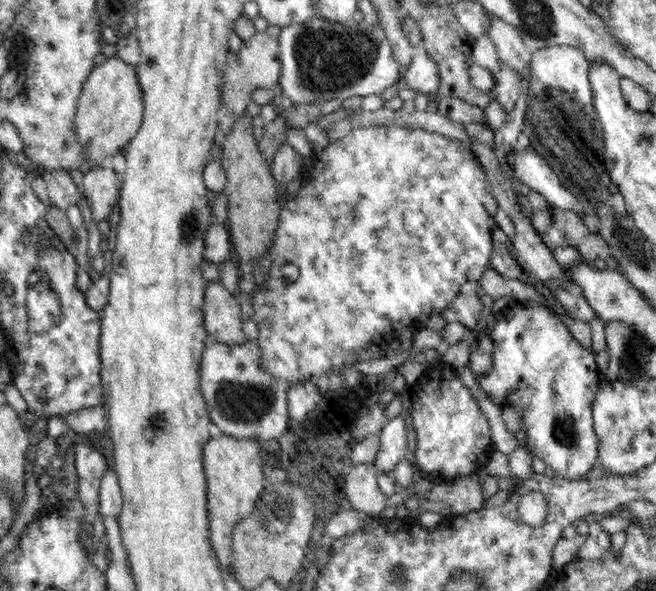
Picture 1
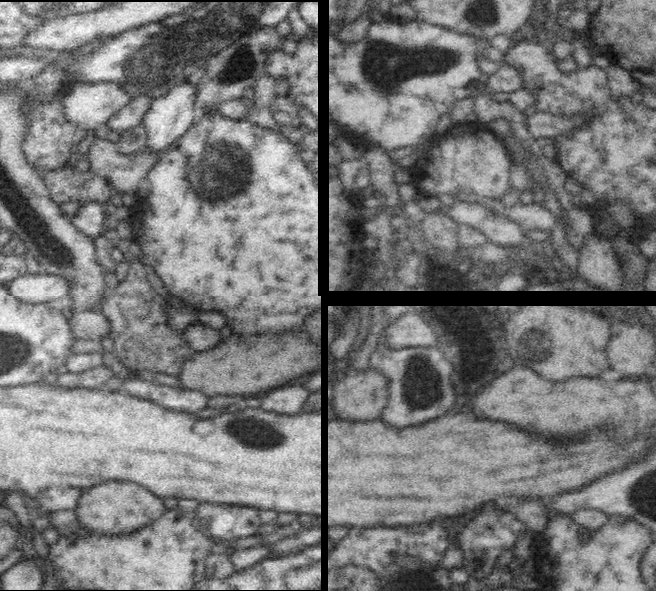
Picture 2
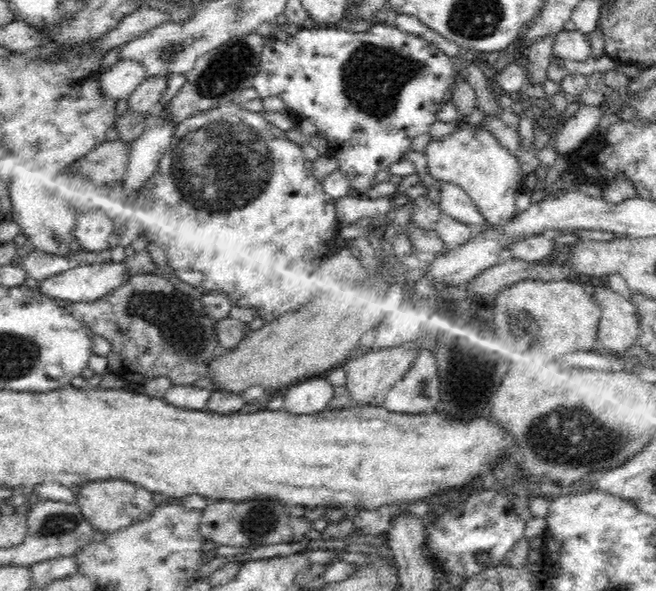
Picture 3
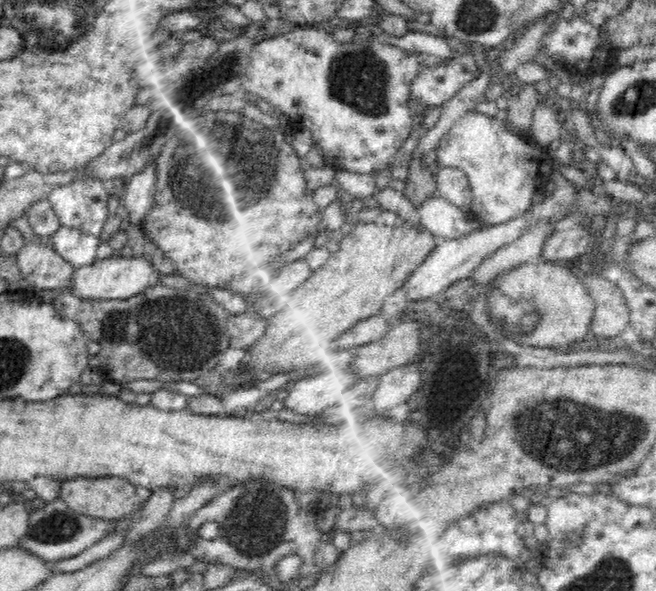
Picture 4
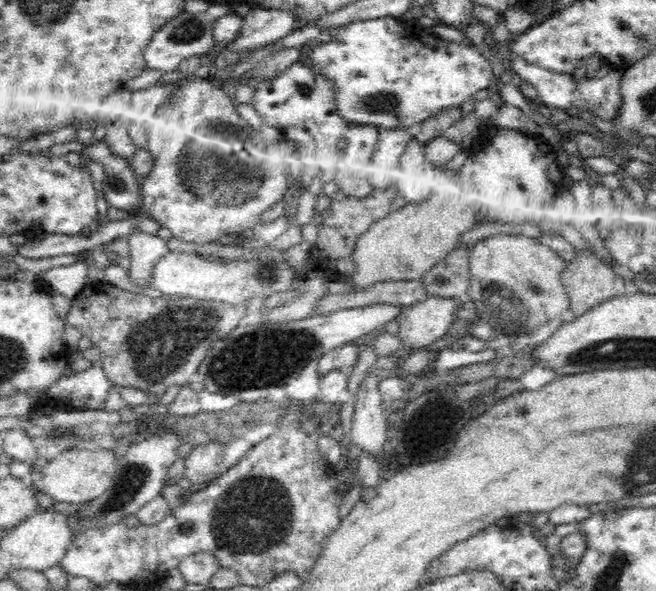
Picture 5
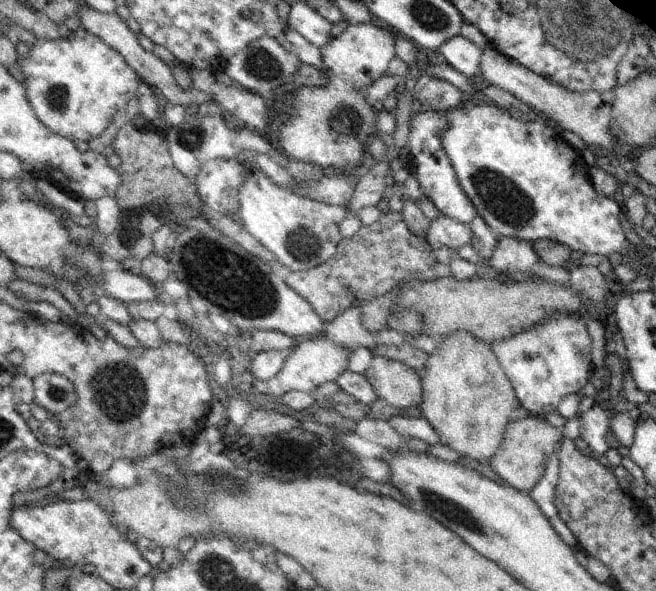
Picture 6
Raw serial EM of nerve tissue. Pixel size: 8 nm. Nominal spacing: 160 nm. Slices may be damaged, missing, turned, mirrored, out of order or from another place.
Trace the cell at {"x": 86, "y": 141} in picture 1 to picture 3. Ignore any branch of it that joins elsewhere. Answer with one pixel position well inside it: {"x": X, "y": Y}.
{"x": 108, "y": 506}

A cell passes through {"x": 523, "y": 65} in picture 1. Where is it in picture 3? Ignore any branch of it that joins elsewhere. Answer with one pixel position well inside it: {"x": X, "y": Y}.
{"x": 118, "y": 85}

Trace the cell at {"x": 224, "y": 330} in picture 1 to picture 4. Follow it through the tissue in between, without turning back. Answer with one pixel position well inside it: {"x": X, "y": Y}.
{"x": 401, "y": 345}

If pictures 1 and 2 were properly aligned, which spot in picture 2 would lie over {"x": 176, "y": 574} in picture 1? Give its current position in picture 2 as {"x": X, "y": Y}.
{"x": 610, "y": 450}

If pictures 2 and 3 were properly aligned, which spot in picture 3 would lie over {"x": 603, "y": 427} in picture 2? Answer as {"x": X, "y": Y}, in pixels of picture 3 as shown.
{"x": 610, "y": 417}

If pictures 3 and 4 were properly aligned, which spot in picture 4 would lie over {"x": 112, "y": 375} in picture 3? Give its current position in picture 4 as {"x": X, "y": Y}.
{"x": 109, "y": 378}

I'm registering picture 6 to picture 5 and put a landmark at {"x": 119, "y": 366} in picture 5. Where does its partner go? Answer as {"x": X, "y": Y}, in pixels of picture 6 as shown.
{"x": 129, "y": 193}

